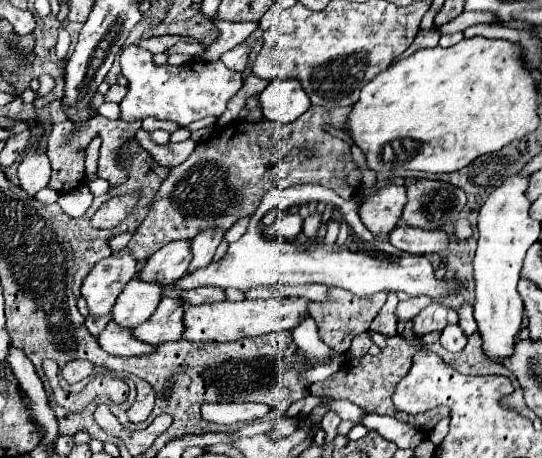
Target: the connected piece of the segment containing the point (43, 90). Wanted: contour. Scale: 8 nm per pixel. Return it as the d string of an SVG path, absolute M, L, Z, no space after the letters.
M47 74L41 75L39 78L40 87L37 90L37 97L35 100L49 94L55 87L55 80Z

